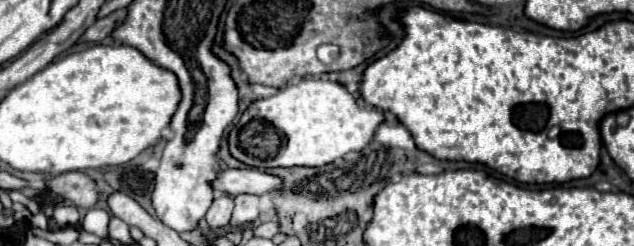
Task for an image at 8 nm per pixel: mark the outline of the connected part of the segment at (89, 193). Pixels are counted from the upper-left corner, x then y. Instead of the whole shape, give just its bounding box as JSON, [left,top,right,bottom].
[47,171,99,209]

